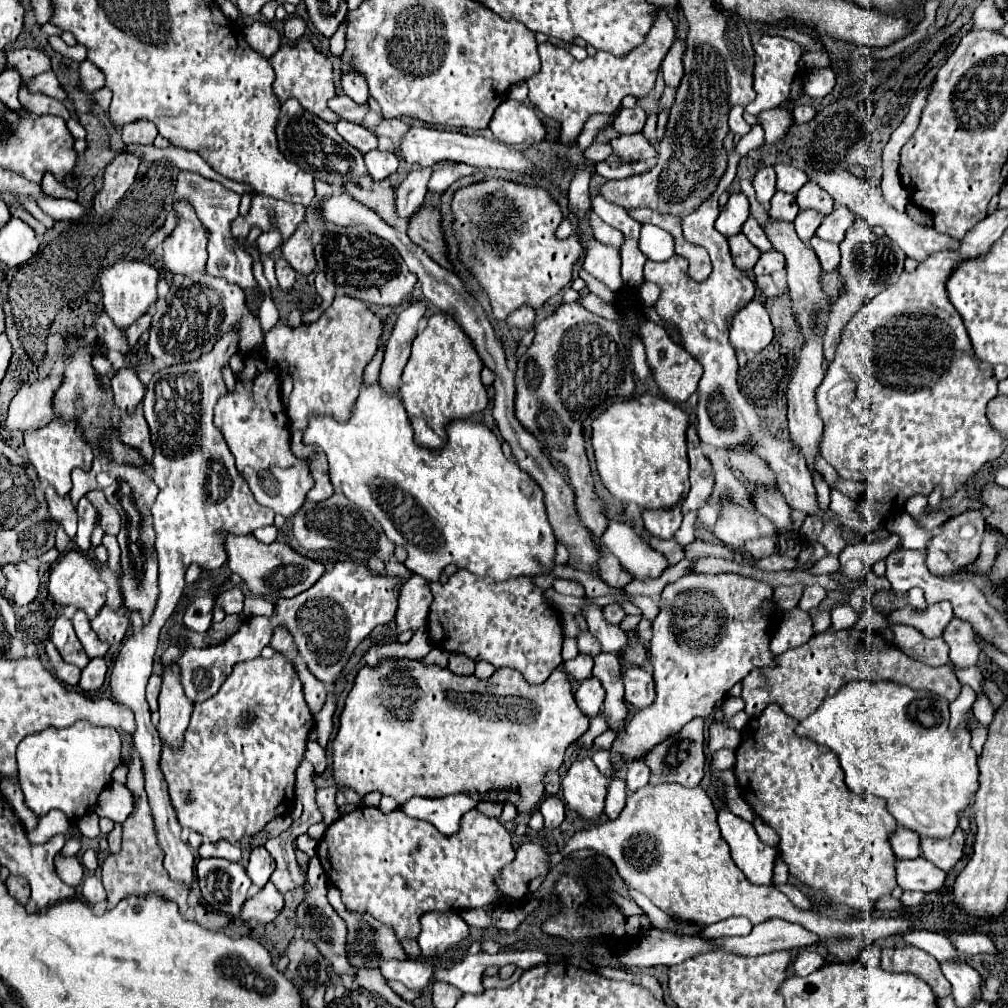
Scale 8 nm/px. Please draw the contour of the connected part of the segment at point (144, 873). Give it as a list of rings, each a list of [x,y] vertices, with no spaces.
[[[132,747],[132,751],[130,751],[130,761],[126,761],[126,765],[128,765],[128,783],[126,783],[126,787],[134,793],[134,797],[136,797],[136,805],[134,805],[134,811],[128,815],[128,819],[122,823],[122,851],[120,853],[116,853],[116,855],[110,855],[110,857],[106,857],[104,859],[104,863],[102,863],[102,883],[104,883],[104,889],[106,889],[106,895],[108,895],[108,909],[114,909],[118,903],[120,903],[120,899],[126,899],[126,897],[130,897],[130,895],[150,895],[150,893],[162,893],[166,899],[170,899],[170,901],[174,901],[176,905],[178,905],[178,909],[180,909],[180,913],[184,915],[186,913],[186,893],[188,893],[188,889],[184,887],[184,885],[180,885],[180,883],[176,883],[176,881],[170,881],[170,877],[166,875],[166,871],[164,871],[164,867],[162,867],[162,851],[160,851],[160,847],[158,847],[158,843],[156,843],[156,835],[154,835],[154,823],[152,823],[152,815],[150,815],[150,807],[148,807],[148,799],[146,799],[146,791],[144,791],[144,777],[142,777],[142,765],[140,765],[140,759],[138,759],[138,753],[134,751],[134,747]]]

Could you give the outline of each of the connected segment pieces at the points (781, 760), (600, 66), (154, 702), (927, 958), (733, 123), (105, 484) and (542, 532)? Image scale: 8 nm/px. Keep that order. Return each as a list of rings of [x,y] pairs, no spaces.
[[[776,703],[748,721],[734,763],[740,793],[754,813],[778,833],[778,851],[788,865],[790,875],[794,875],[802,885],[822,893],[832,903],[868,912],[880,897],[890,895],[896,887],[896,855],[890,847],[890,835],[898,829],[898,823],[886,811],[883,798],[854,795],[844,783],[844,771],[838,757],[828,747],[798,737],[794,733],[796,725],[798,719],[786,715]]]
[[[656,9],[654,23],[642,45],[634,47],[624,57],[610,55],[606,51],[596,51],[596,55],[578,61],[570,55],[568,49],[556,47],[550,41],[538,45],[538,53],[542,59],[542,69],[526,79],[530,89],[528,101],[542,111],[546,117],[556,119],[560,127],[560,143],[574,143],[582,131],[582,125],[590,113],[612,113],[620,107],[620,101],[626,95],[644,97],[654,89],[654,81],[658,75],[658,67],[666,51],[676,39],[676,27],[668,17],[666,9]]]
[[[152,675],[148,681],[148,689],[146,689],[146,697],[150,703],[150,711],[158,711],[158,693],[160,693],[160,683],[162,677],[160,675]]]
[[[884,947],[880,965],[884,971],[914,973],[932,987],[936,997],[950,995],[950,983],[946,983],[940,963],[918,947]]]
[[[732,107],[730,109],[730,119],[728,119],[730,127],[732,127],[732,133],[738,133],[738,135],[746,135],[750,131],[750,125],[744,121],[742,117],[742,107]]]
[[[94,451],[94,463],[90,471],[72,471],[72,491],[70,501],[77,506],[78,501],[92,489],[100,489],[108,503],[120,513],[122,517],[122,529],[118,533],[118,545],[122,549],[122,571],[124,577],[120,581],[124,603],[128,609],[140,609],[144,623],[150,619],[154,601],[158,597],[158,561],[154,551],[154,529],[152,529],[152,515],[150,507],[158,495],[158,487],[154,487],[154,481],[150,475],[138,467],[132,465],[118,465],[110,459],[110,455]]]
[[[364,385],[360,389],[360,397],[356,399],[352,417],[346,423],[336,423],[332,417],[312,417],[308,423],[308,429],[304,431],[304,443],[312,443],[322,447],[322,451],[328,457],[330,463],[330,481],[334,487],[338,487],[338,481],[342,481],[340,489],[342,493],[360,509],[370,511],[374,515],[374,519],[382,525],[384,533],[390,537],[390,541],[398,547],[404,547],[408,551],[408,559],[404,561],[404,565],[412,571],[422,575],[426,581],[436,583],[440,579],[440,571],[444,571],[446,565],[454,563],[460,569],[468,569],[474,575],[486,575],[490,579],[496,581],[508,581],[512,577],[534,577],[534,575],[548,575],[554,569],[554,555],[556,555],[556,539],[554,539],[554,531],[550,527],[548,515],[546,515],[546,507],[544,507],[544,495],[542,489],[538,487],[538,483],[534,483],[534,479],[530,479],[530,475],[526,475],[526,471],[522,471],[514,461],[506,459],[502,453],[502,445],[498,441],[498,437],[484,425],[484,423],[476,423],[476,421],[452,421],[448,425],[448,443],[442,449],[424,449],[418,447],[412,441],[412,427],[408,421],[408,415],[402,407],[402,401],[398,395],[386,395],[380,385]]]

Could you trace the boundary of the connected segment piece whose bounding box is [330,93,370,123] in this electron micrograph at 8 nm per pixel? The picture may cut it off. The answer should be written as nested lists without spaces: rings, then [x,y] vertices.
[[[338,93],[332,101],[330,101],[330,107],[334,107],[334,111],[342,117],[342,119],[348,119],[348,121],[356,121],[360,123],[360,119],[370,111],[370,105],[366,103],[366,107],[358,107],[356,101],[352,101],[348,95],[344,93]]]

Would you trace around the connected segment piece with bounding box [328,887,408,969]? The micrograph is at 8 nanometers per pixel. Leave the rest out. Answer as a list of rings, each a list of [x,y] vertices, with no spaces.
[[[328,887],[328,901],[330,905],[338,911],[338,915],[346,921],[348,925],[348,937],[346,937],[346,951],[350,955],[350,961],[354,963],[356,969],[360,967],[378,967],[378,959],[408,959],[406,951],[402,949],[402,945],[398,943],[398,939],[394,937],[394,931],[386,925],[382,925],[380,921],[376,921],[370,915],[360,915],[360,913],[348,913],[340,901],[340,891],[336,887]]]

